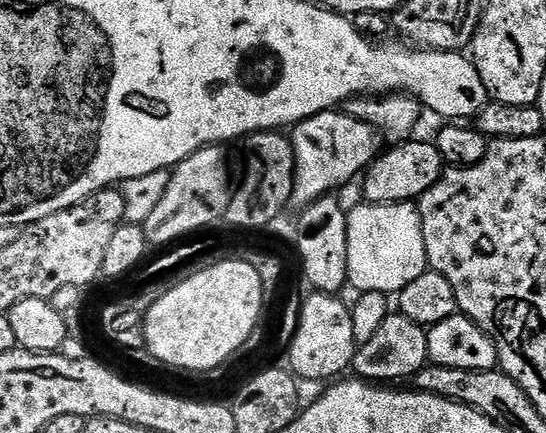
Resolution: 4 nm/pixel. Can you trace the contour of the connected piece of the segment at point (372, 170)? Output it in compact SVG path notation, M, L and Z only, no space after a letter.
M409 138L403 144L398 144L381 151L380 155L368 165L362 176L362 181L364 180L363 199L367 203L407 204L409 202L416 202L419 201L422 194L426 194L426 190L430 190L430 186L434 186L434 182L438 182L438 178L443 174L446 167L442 154L436 149L435 143L428 141L427 144L424 140L416 139Z

